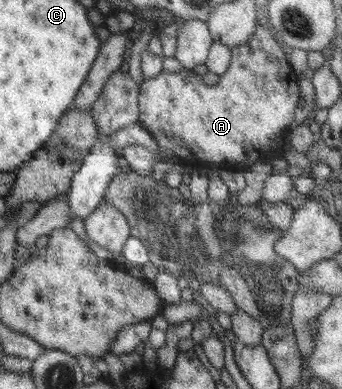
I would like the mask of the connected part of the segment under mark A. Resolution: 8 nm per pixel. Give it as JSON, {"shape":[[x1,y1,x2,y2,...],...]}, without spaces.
{"shape":[[258,24,256,32,254,32,253,36,250,37,250,40,248,42,245,42,244,45,232,46,231,63,229,64,229,67,226,69,226,72,224,72,224,74,219,75,218,83,216,85,204,84,202,82,202,76,199,76,192,70,186,69,182,69,178,72,163,70,160,74,158,74,158,76,155,76,154,78,144,79,139,86,138,110,140,111,140,114,138,114,138,123,140,123,145,128,146,131,150,132,150,135,154,138,154,140,156,140,156,143,160,145,160,148,158,148,159,151,168,150,169,152,173,153,174,156,178,157,180,156,180,158,184,158,184,160,192,160,192,158,194,157,194,160,197,160,199,164,205,164,205,166,207,167,217,168,219,170,233,169,235,171,243,170,243,168,247,168,247,166,250,168,253,166,254,163,266,162,266,160,268,160,268,163,271,163,275,157,279,156,279,154,285,154,284,151,278,152,278,154,272,154,272,140,274,140,274,136,276,136,276,134,280,134,282,130,286,130,286,126,288,126,288,124,292,124,292,122,294,122,294,112,296,110,298,100,300,100,300,94,298,94,298,81,299,80,296,80,296,73,294,72,294,70,292,70,292,67,289,65,288,60,286,59,286,54,284,54,284,50,282,50,282,46,280,46,280,44,278,44,278,42,274,40,274,34,270,32,269,28,264,28,264,26]]}

